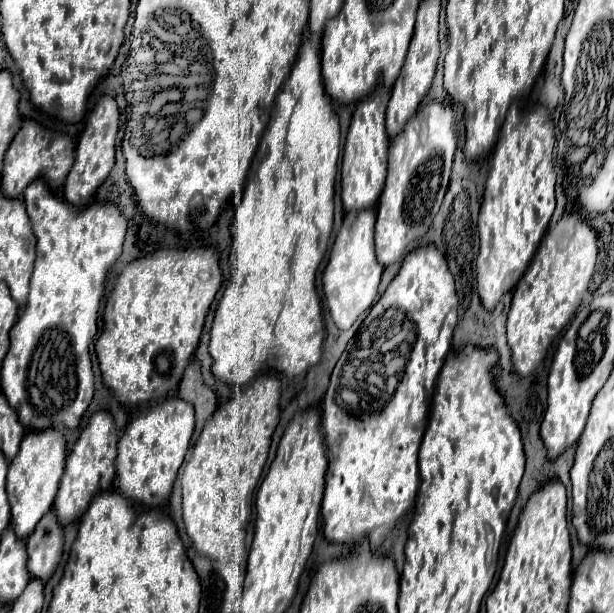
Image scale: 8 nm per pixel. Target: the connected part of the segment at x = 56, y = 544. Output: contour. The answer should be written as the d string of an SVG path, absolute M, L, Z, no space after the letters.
M51 509L37 525L35 533L27 537L27 555L29 563L27 569L31 577L37 577L39 581L47 581L57 563L61 561L63 553L63 527L59 527L55 511Z

